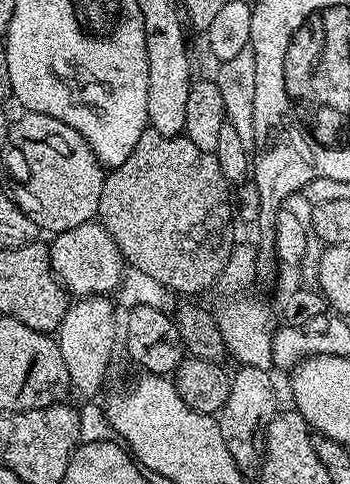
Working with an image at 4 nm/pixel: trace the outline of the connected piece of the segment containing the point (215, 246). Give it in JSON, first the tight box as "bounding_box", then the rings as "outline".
{"bounding_box":[97,127,236,298],"outline":[[[147,127],[146,132],[140,134],[140,142],[136,142],[132,154],[128,154],[128,159],[125,162],[120,162],[120,166],[109,169],[105,173],[105,177],[106,181],[100,190],[97,219],[102,227],[108,230],[112,242],[116,242],[123,261],[129,267],[140,270],[140,274],[149,274],[152,278],[156,278],[156,282],[160,282],[163,288],[171,293],[183,292],[186,298],[197,297],[194,296],[197,292],[202,292],[205,288],[212,287],[217,280],[223,279],[228,266],[228,258],[236,243],[234,232],[230,229],[230,192],[232,192],[232,186],[224,178],[224,170],[220,170],[220,162],[216,162],[213,152],[200,150],[200,146],[195,146],[184,134],[181,136],[165,136],[157,132],[155,128]]]}

